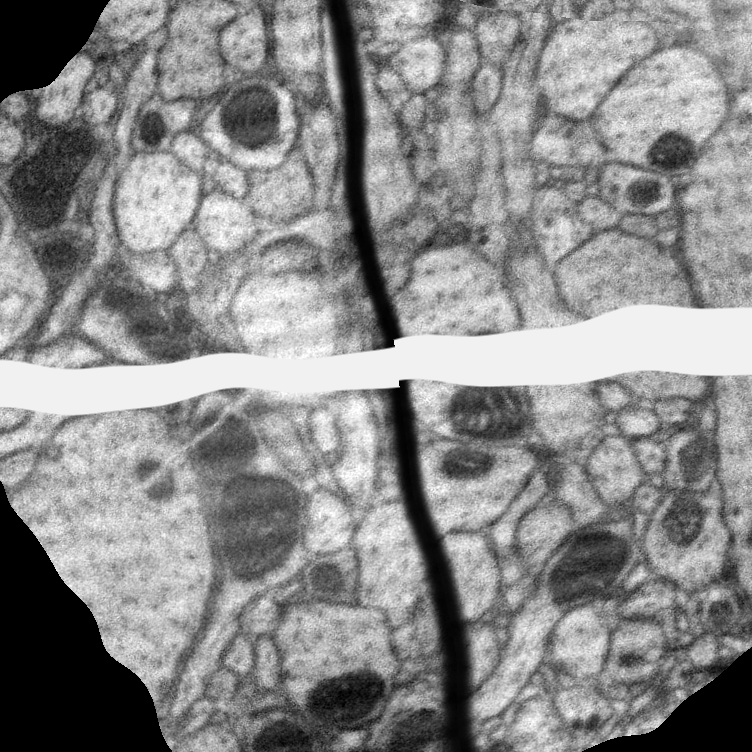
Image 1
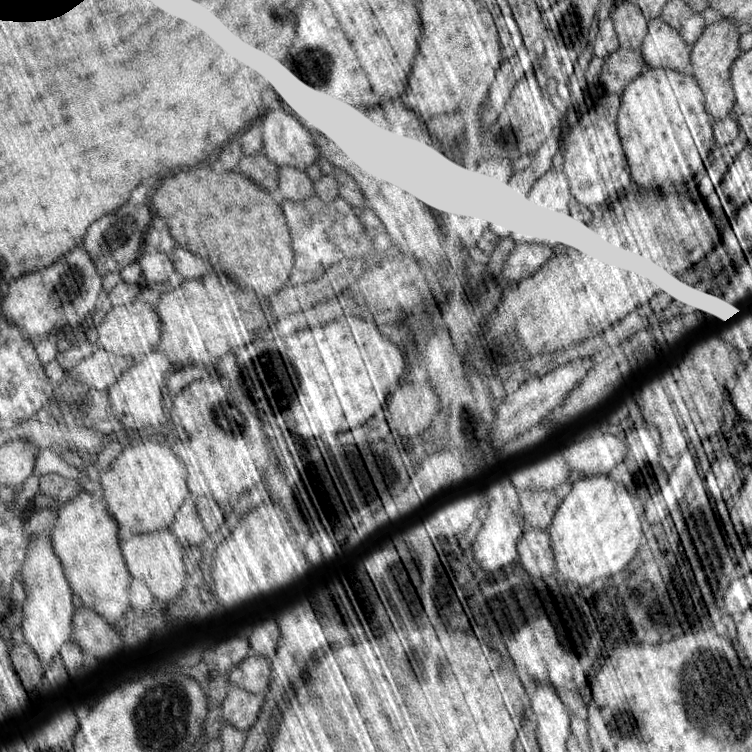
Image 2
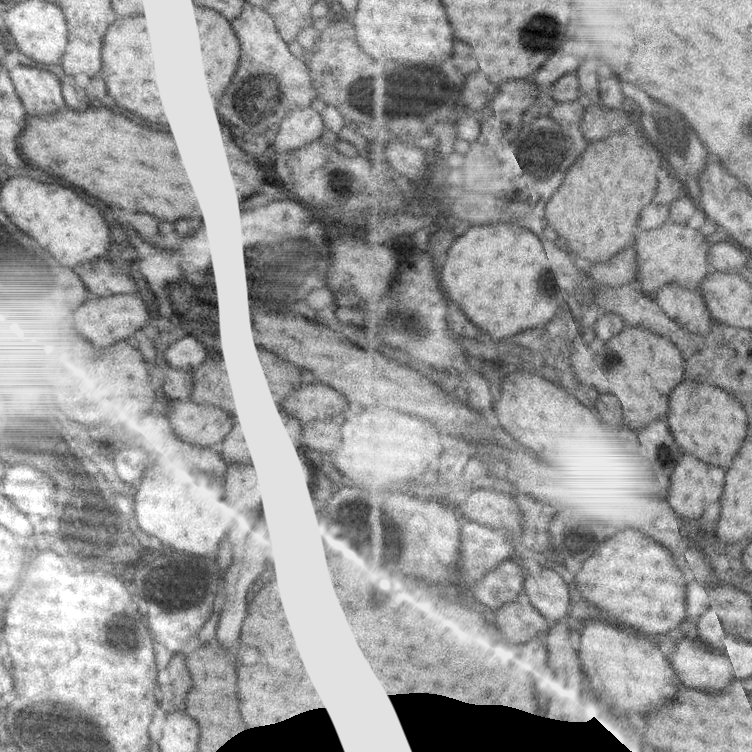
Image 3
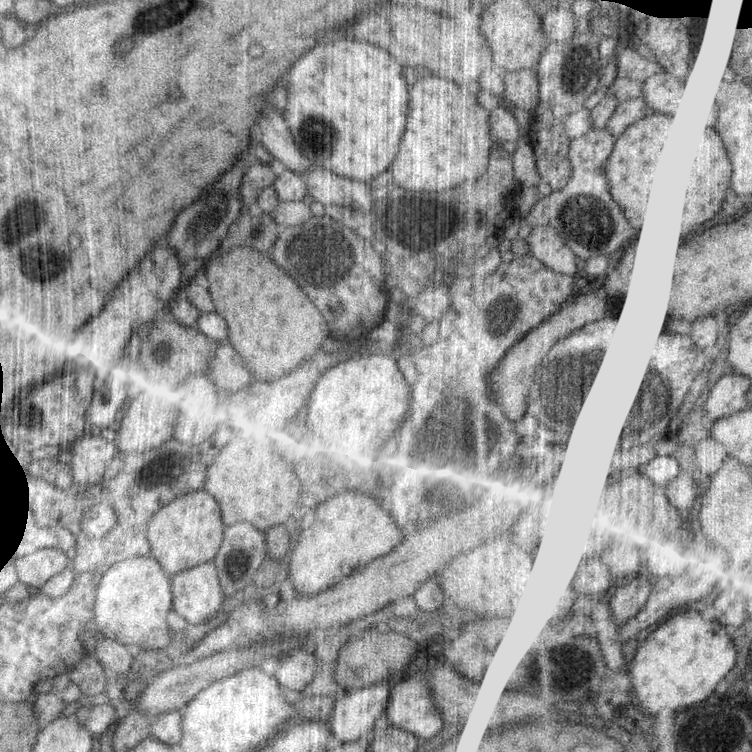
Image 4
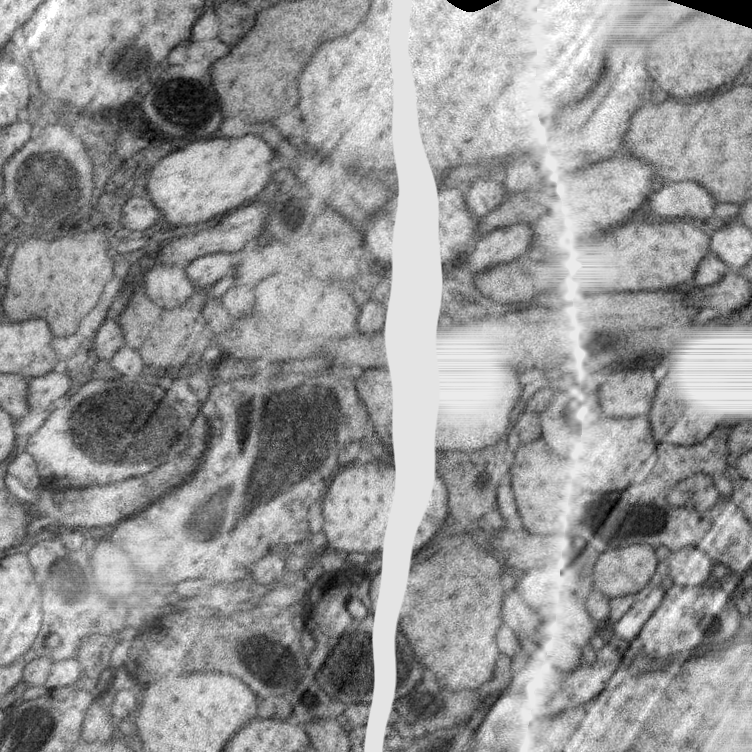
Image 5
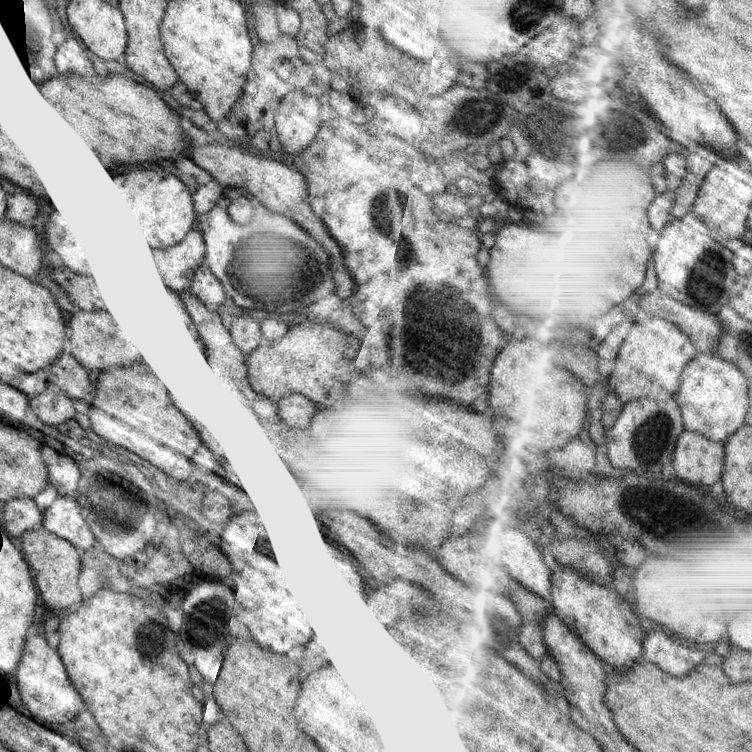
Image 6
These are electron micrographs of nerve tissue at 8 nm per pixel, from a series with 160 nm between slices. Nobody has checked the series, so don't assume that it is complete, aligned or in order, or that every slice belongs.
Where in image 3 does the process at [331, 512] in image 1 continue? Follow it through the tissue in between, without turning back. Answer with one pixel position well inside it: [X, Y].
[483, 549]

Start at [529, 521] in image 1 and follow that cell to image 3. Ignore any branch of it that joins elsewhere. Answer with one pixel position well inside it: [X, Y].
[685, 306]

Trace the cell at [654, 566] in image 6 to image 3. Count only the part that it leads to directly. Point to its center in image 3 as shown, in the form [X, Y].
[629, 576]

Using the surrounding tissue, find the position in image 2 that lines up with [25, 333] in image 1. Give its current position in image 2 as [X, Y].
[588, 707]

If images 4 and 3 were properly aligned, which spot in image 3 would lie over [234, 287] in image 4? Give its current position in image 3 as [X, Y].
[632, 179]

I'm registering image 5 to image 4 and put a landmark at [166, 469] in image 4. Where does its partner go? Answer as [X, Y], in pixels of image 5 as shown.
[612, 516]

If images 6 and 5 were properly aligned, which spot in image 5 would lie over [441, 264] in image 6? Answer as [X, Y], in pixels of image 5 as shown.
[280, 499]

